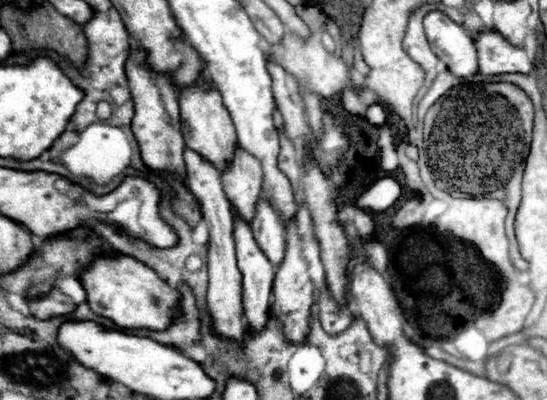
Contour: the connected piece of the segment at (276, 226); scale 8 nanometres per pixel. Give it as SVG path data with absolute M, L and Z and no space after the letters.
M261 196L255 204L255 216L249 222L253 236L265 256L277 266L281 264L281 256L285 254L285 224L279 212L271 206L271 202Z

